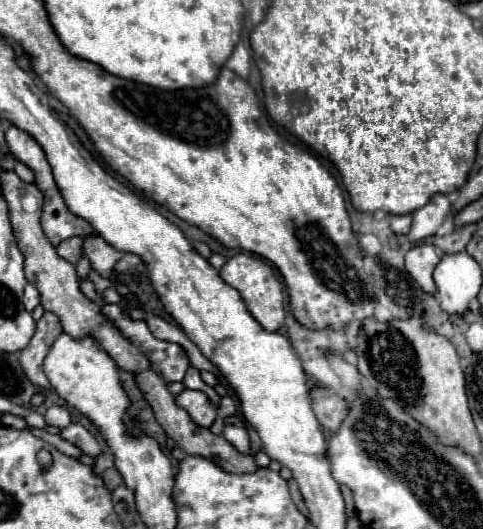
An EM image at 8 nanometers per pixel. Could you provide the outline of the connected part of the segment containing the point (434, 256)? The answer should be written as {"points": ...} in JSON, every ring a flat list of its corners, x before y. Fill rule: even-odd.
{"points":[[421,244,421,246,413,246,407,254,405,254,405,268,411,274,411,278,415,278,415,282,419,282,419,286,423,290,427,290,427,294,435,294,435,282,433,282,433,268,439,262,439,254,435,250,435,246,429,244]]}

